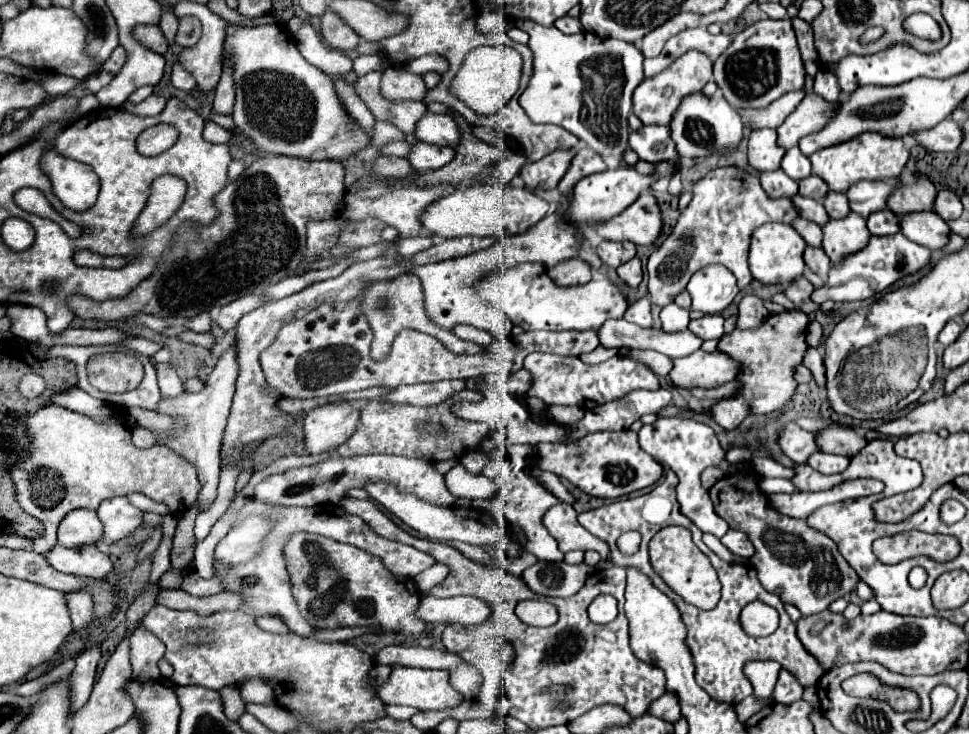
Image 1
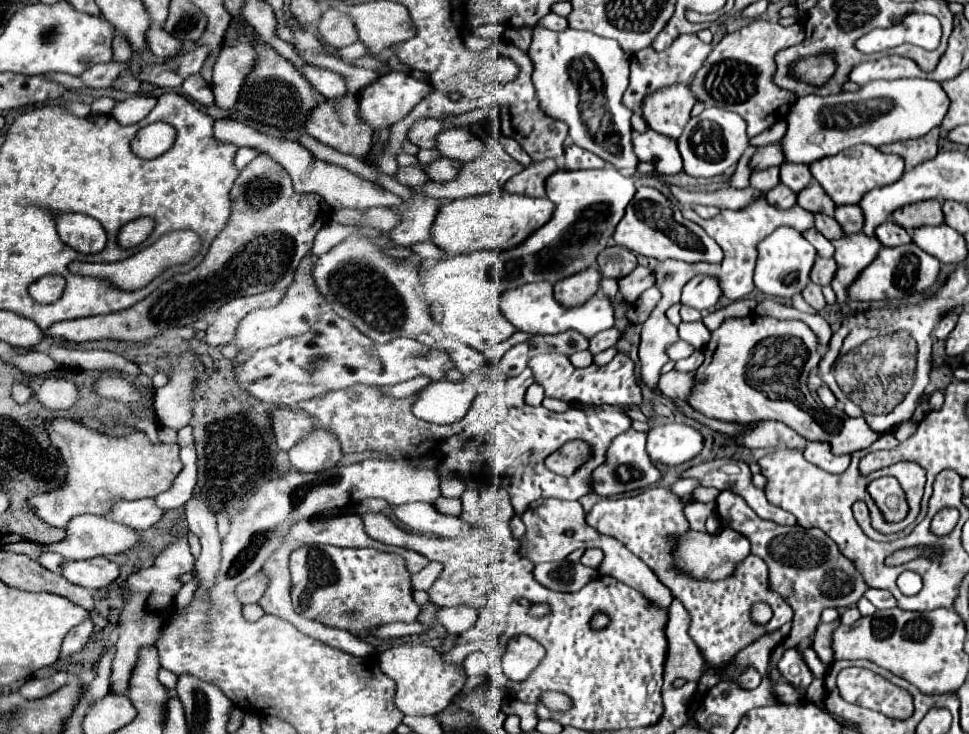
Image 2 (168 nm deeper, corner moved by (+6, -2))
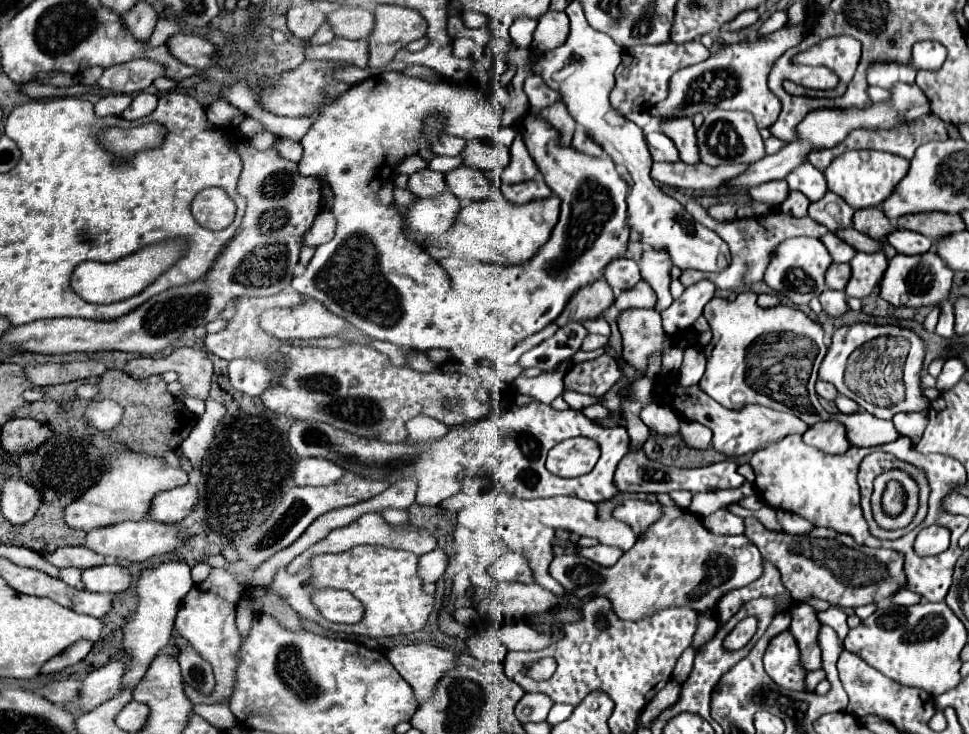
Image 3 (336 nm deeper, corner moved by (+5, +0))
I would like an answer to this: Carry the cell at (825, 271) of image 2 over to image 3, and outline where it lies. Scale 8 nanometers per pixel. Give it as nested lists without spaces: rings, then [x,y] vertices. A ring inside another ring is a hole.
[[[831,264],[825,272],[825,284],[827,288],[831,290],[843,290],[847,280],[849,280],[849,274],[851,274],[851,268],[849,264]]]

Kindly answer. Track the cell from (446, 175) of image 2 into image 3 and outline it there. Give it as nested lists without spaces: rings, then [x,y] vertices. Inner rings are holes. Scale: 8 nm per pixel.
[[[459,166],[447,172],[445,184],[459,200],[485,200],[491,186],[481,170],[473,170],[469,166]]]

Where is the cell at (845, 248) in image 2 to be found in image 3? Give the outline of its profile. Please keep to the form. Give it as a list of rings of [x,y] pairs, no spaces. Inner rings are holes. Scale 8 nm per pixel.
[[[857,252],[849,264],[851,264],[851,278],[845,288],[845,294],[853,298],[867,298],[869,294],[877,290],[879,276],[883,276],[887,268],[885,254],[883,252],[873,252],[873,254]]]

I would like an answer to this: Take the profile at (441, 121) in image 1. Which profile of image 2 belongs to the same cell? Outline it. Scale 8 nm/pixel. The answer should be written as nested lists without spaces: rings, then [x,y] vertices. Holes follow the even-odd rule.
[[[446,128],[438,134],[438,152],[458,162],[472,162],[484,150],[484,142],[468,130]]]

